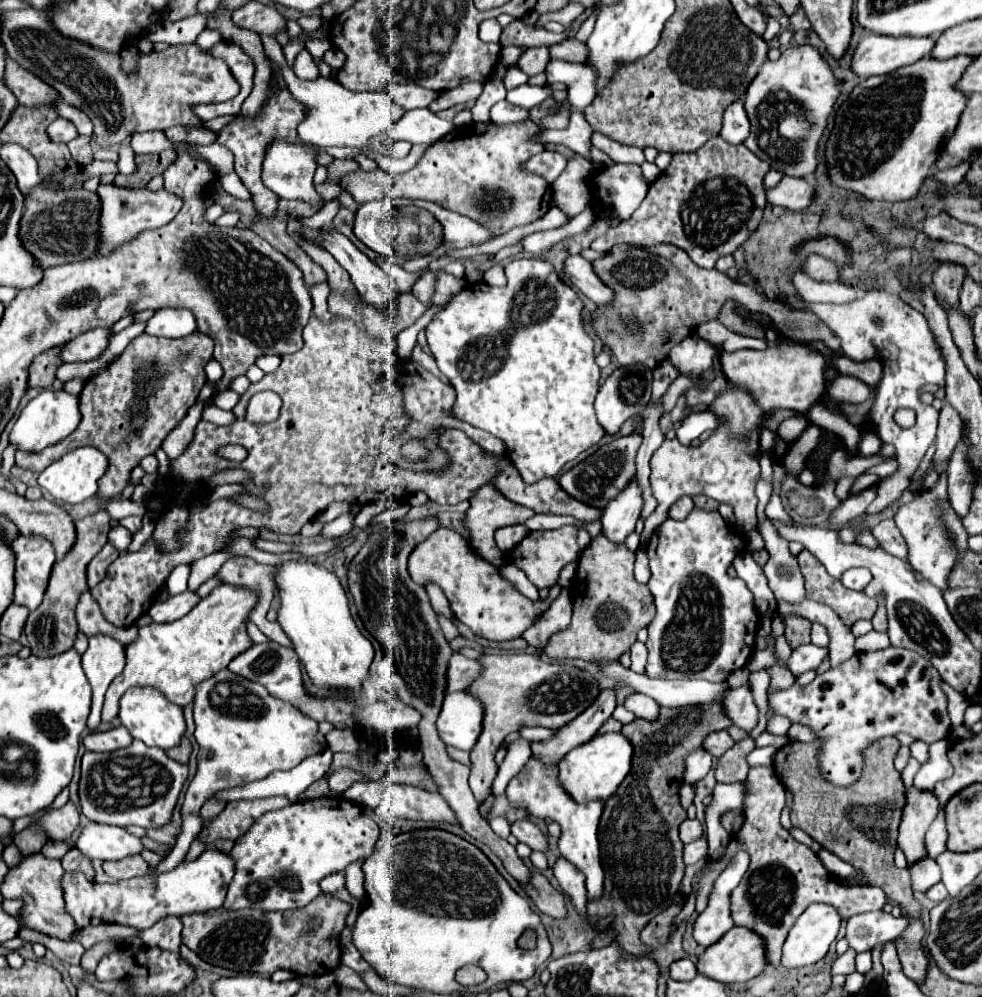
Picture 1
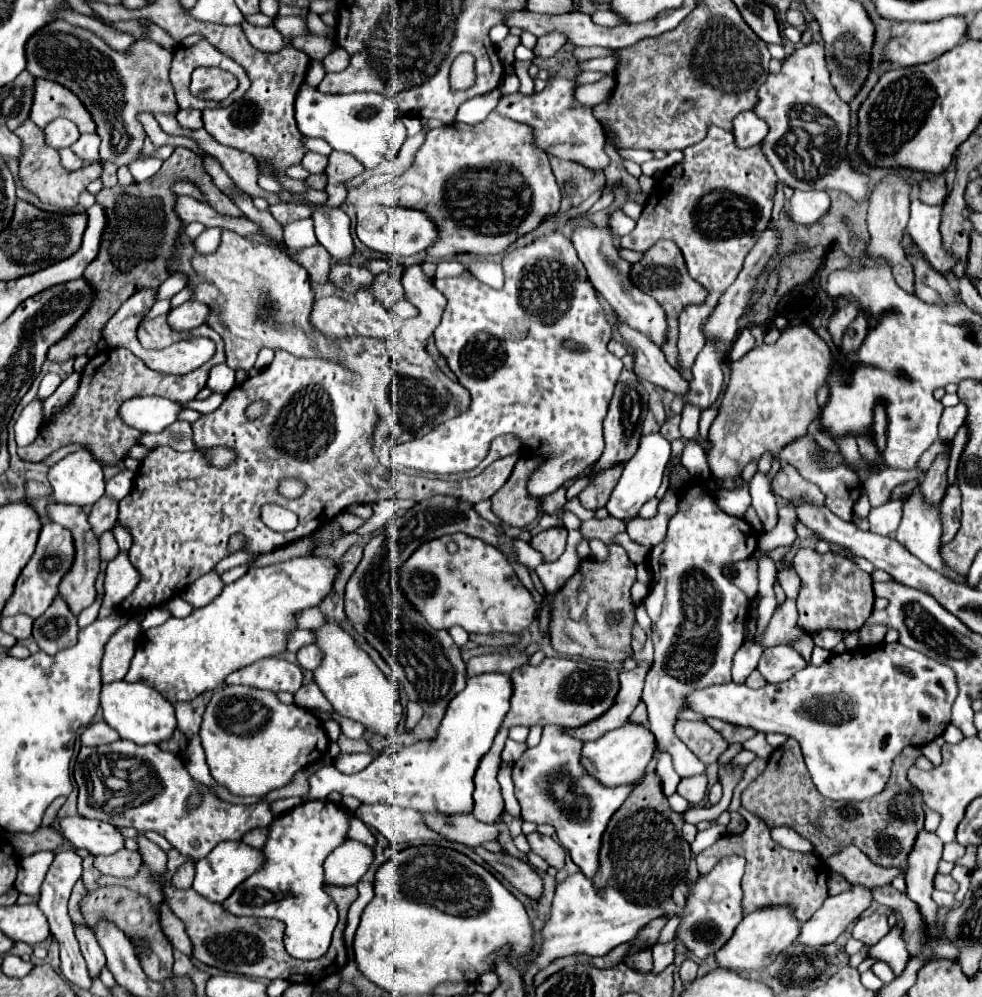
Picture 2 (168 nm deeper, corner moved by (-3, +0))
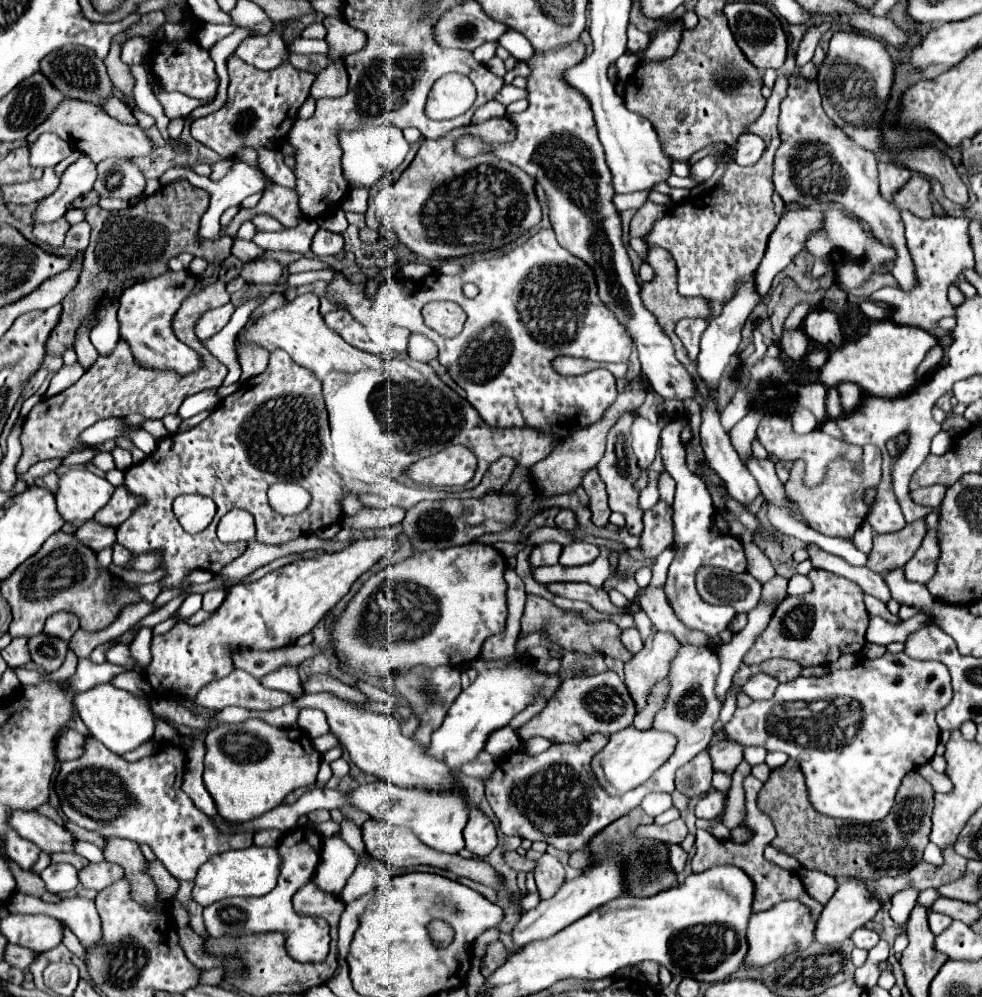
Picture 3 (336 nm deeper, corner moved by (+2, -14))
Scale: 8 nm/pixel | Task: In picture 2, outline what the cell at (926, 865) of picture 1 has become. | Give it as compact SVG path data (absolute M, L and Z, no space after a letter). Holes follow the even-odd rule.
M936 874L936 882L934 882L934 888L936 890L946 890L946 892L956 892L958 890L958 884L954 882L954 878L950 874Z

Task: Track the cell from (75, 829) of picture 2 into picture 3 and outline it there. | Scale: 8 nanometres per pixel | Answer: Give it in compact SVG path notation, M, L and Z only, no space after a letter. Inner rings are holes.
M17 810L17 812L11 812L7 824L25 840L31 840L35 842L41 850L47 850L47 852L73 852L73 834L55 824L53 820L41 816L39 812L31 810Z

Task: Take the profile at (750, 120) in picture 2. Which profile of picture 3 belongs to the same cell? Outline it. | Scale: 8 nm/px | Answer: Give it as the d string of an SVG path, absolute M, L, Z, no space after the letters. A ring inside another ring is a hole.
M745 132L745 134L739 136L735 148L737 148L735 162L739 166L753 166L761 158L761 154L765 150L765 142L759 136Z

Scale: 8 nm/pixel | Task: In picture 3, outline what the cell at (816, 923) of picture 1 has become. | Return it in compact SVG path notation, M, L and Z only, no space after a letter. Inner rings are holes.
M841 880L833 898L825 904L815 930L815 940L821 944L839 944L853 934L853 930L865 926L881 910L881 900L867 888L867 884L857 884L859 880ZM851 882L851 884L849 884Z

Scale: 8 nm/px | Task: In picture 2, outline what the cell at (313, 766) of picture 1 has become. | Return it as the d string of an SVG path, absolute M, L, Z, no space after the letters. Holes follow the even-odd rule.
M482 674L468 678L466 688L448 704L446 716L432 742L410 746L388 746L362 772L342 774L332 762L308 776L308 800L324 800L330 792L354 796L362 804L388 804L418 812L458 814L472 810L474 772L480 758L490 750L492 740L510 708L512 684L508 674Z

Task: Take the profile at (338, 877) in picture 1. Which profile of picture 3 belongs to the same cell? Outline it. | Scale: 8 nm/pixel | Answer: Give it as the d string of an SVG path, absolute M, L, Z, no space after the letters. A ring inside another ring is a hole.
M339 836L323 838L321 860L313 874L313 882L321 890L337 896L345 888L355 866L357 866L355 852Z

